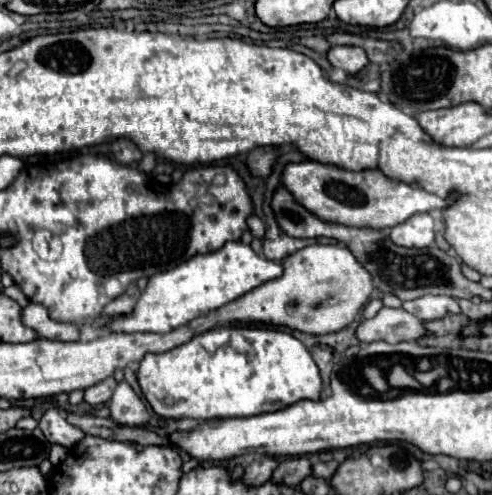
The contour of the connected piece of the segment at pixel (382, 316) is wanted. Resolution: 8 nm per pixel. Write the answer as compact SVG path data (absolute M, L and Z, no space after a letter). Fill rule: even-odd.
M381 308L377 316L369 320L359 320L359 330L355 330L355 336L361 342L385 340L395 344L425 336L425 326L403 308Z

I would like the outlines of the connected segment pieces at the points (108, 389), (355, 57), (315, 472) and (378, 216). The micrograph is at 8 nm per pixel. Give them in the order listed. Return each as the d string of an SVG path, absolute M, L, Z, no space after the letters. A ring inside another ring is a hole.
M105 378L103 382L99 382L99 384L95 384L95 386L91 386L91 388L85 390L85 402L91 404L91 406L105 404L111 398L115 386L117 386L115 378Z
M331 46L327 52L327 60L333 68L341 68L347 74L357 74L369 64L365 50L355 46Z
M329 460L329 462L317 462L317 464L313 464L313 470L311 470L311 476L315 476L315 478L331 478L333 476L333 472L337 470L337 466L339 466L339 462L337 460Z
M319 162L287 164L283 168L281 182L293 194L295 202L311 210L311 214L317 214L317 218L321 218L323 222L343 224L353 228L391 228L409 220L413 214L429 212L435 208L443 210L447 204L455 200L455 194L451 194L449 198L439 198L435 194L425 192L419 186L393 182L381 170L349 172Z

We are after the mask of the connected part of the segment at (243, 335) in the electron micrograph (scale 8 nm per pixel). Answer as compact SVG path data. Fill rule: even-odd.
M213 328L169 352L147 354L141 360L137 380L157 416L195 420L231 416L247 418L255 414L277 412L299 400L319 400L323 390L319 368L309 350L295 336L273 328Z

